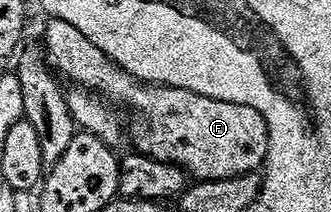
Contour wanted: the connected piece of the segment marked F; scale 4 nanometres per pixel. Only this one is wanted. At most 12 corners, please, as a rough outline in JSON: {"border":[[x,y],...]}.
{"border":[[64,18],[51,65],[138,112],[141,155],[198,182],[258,172],[270,153],[248,106],[144,84]]}

